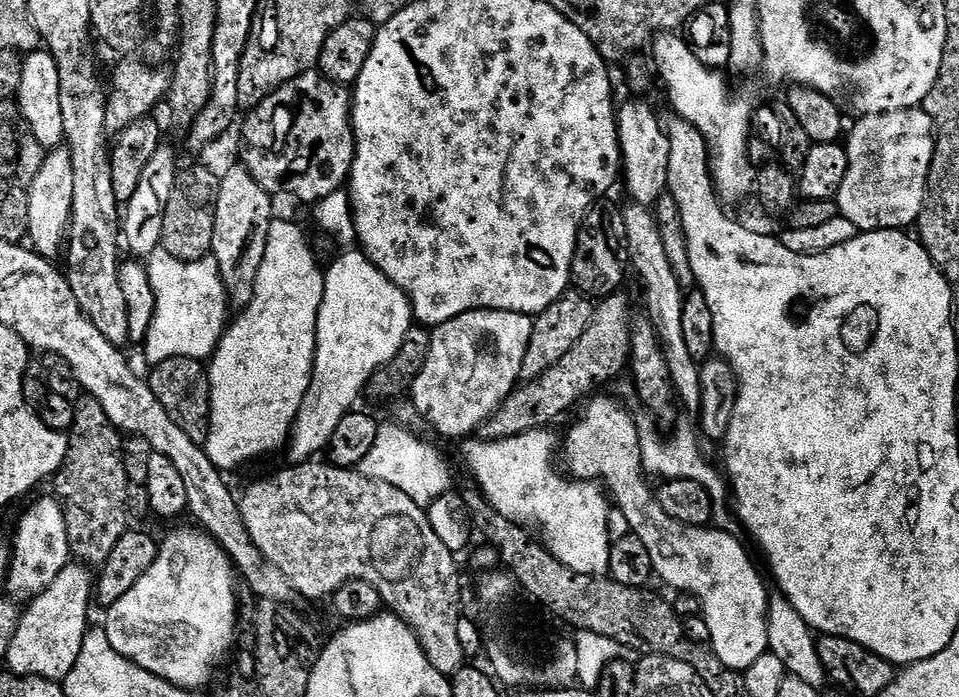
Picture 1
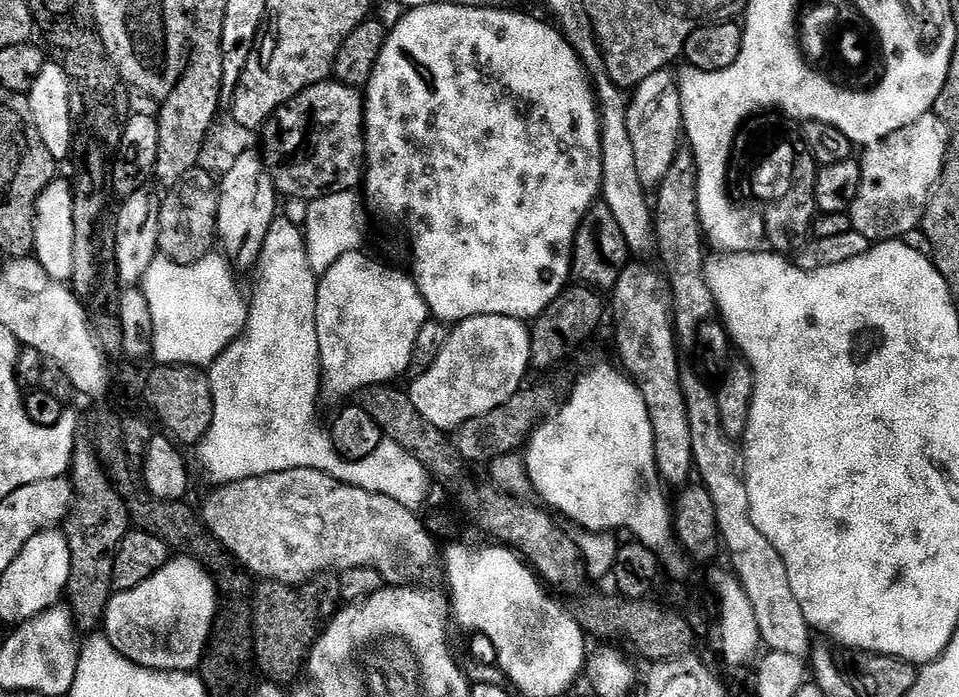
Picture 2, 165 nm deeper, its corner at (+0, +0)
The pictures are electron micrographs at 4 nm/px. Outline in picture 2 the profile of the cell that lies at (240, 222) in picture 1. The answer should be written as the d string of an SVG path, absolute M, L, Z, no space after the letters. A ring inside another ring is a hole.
M252 150L238 158L229 172L222 176L218 187L220 201L216 234L219 247L224 247L223 255L237 273L251 273L260 262L262 242L266 242L266 230L270 230L272 223L278 219L277 190L272 184L263 159Z

